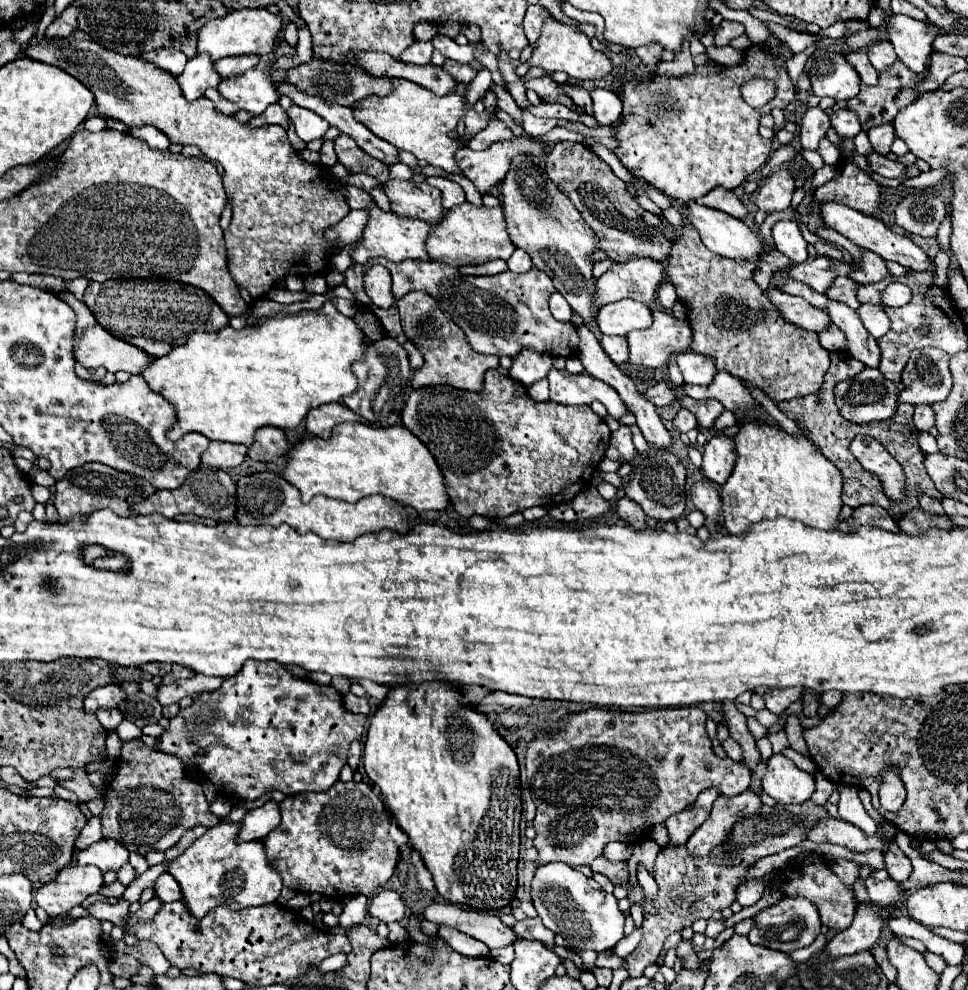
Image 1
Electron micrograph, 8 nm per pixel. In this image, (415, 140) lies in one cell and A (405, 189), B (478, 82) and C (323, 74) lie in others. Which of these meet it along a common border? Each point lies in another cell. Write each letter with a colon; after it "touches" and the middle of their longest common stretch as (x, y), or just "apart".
A: apart
B: touches (464, 101)
C: touches (375, 94)

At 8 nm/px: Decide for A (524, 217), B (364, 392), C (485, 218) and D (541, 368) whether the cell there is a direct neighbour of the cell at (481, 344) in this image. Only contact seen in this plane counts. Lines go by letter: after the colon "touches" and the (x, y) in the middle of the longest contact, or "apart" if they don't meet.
A: touches (548, 276)
B: touches (402, 348)
C: touches (444, 262)
D: touches (532, 349)

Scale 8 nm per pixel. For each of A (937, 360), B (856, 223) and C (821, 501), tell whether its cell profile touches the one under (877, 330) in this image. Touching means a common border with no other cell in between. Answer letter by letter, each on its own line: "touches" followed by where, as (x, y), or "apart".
A: apart
B: apart
C: apart

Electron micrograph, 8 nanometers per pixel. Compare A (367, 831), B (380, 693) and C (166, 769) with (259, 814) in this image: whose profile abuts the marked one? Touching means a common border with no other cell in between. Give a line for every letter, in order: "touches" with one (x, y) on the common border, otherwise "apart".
A: touches (277, 824)
B: apart
C: apart

